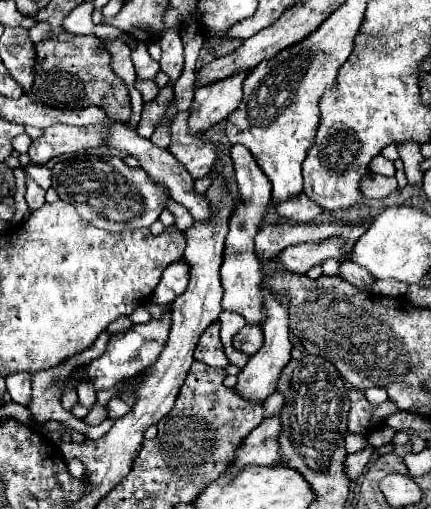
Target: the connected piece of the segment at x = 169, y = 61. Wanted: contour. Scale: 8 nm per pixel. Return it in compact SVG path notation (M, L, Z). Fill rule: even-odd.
M165 29L163 37L161 37L161 71L169 75L171 81L177 81L177 77L183 71L183 45L179 39L179 31L177 29Z

